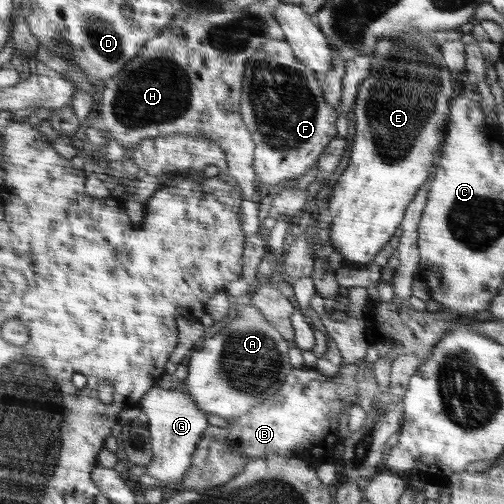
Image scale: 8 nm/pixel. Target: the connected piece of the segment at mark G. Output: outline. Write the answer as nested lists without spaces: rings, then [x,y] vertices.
[[[179,380],[174,388],[161,388],[156,384],[145,394],[139,407],[147,415],[146,421],[150,425],[150,436],[153,439],[154,457],[147,465],[146,474],[164,484],[180,482],[191,466],[198,441],[202,438],[204,430],[208,428],[206,414],[194,404],[184,382]]]

